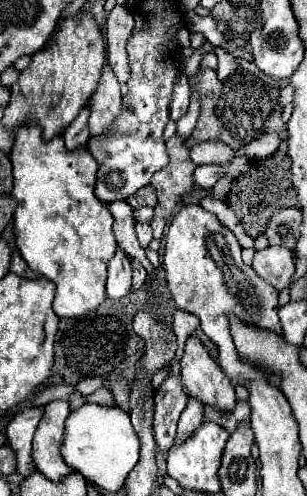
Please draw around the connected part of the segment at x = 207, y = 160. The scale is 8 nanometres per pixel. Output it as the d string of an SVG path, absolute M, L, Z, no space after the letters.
M203 141L193 145L191 149L191 161L195 165L221 163L221 161L229 161L231 157L235 157L235 151L221 141Z

